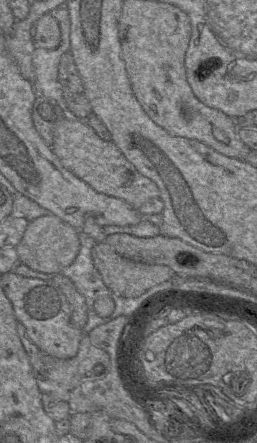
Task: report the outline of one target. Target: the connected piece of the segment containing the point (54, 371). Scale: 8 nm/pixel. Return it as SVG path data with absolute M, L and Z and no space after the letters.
M17 321L17 333L29 357L30 364L37 385L42 393L49 394L59 400L68 401L71 392L87 379L100 379L97 375L109 371L110 356L104 350L95 347L84 334L79 345L79 350L73 358L58 359L41 351L27 336L25 327Z

